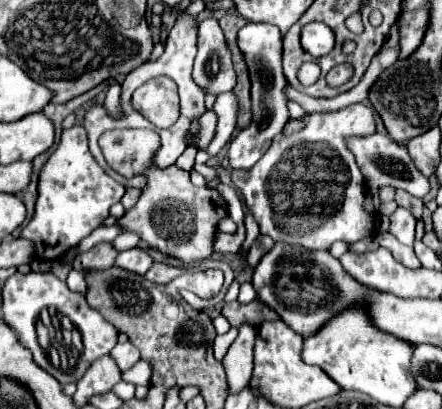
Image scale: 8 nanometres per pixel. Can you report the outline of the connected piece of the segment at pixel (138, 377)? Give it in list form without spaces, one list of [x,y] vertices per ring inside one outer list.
[[[140,360],[136,366],[132,366],[130,370],[126,370],[122,376],[124,376],[124,380],[126,382],[130,382],[130,384],[142,384],[142,386],[148,386],[148,382],[150,382],[150,374],[152,374],[152,368],[150,368],[150,364],[146,362],[146,360]]]

